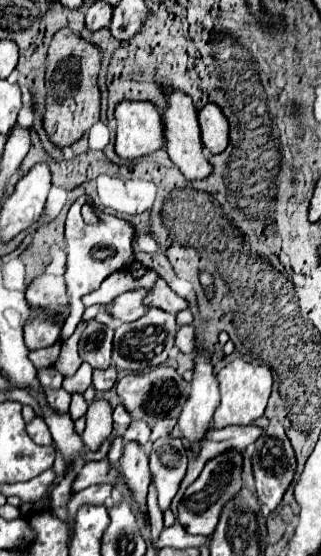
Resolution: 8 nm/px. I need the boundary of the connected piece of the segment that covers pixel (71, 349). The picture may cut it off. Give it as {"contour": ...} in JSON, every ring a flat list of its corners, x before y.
{"contour":[[92,319,88,322,81,321,81,323,79,323,77,326,74,334,62,343,61,352,54,367,64,377,70,377,71,375,74,375,83,363,83,360,80,358,78,353,78,342,83,329,85,329,85,327,87,327,91,321,94,320]]}

